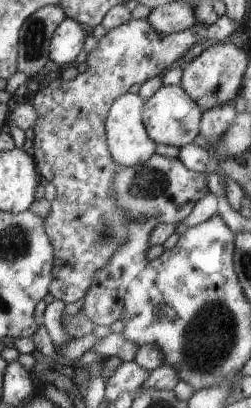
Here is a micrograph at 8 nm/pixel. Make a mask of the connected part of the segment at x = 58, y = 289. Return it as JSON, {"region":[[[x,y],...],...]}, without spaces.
{"region":[[[131,18],[127,23],[107,30],[105,35],[97,41],[93,51],[87,55],[87,71],[83,71],[71,81],[63,80],[54,75],[45,89],[39,89],[33,94],[29,103],[37,111],[37,119],[33,125],[35,133],[34,146],[31,155],[34,156],[37,171],[51,182],[57,191],[55,199],[50,201],[51,211],[47,219],[43,220],[45,233],[49,235],[54,249],[52,280],[49,293],[55,300],[63,303],[75,303],[89,291],[93,275],[113,257],[113,253],[125,243],[129,237],[127,231],[127,213],[115,205],[115,193],[111,183],[115,175],[121,171],[121,166],[109,153],[105,120],[109,115],[111,105],[117,97],[127,93],[134,83],[145,83],[152,77],[163,75],[173,63],[179,61],[187,50],[195,44],[204,43],[209,35],[209,27],[196,23],[183,31],[163,35],[155,31],[147,19],[135,20]]]}

